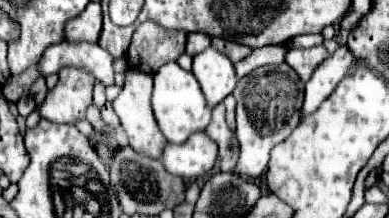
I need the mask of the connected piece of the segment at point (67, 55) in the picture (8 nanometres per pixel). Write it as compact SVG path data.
M56 43L48 47L40 59L40 75L48 77L66 65L84 67L104 85L114 85L114 57L98 43Z

